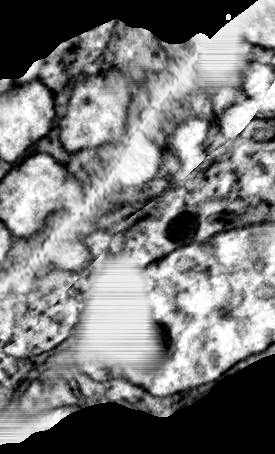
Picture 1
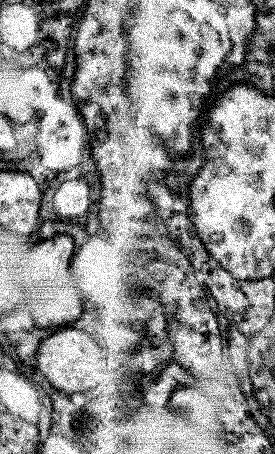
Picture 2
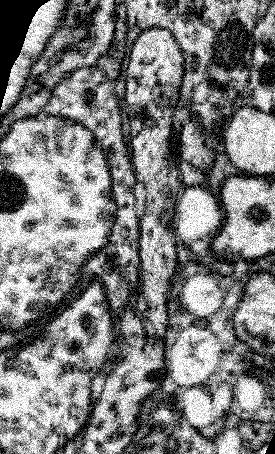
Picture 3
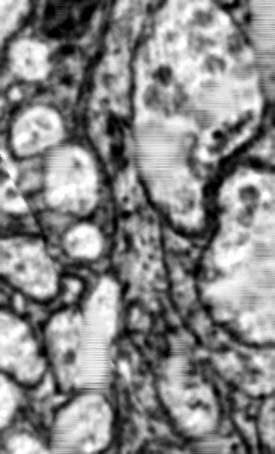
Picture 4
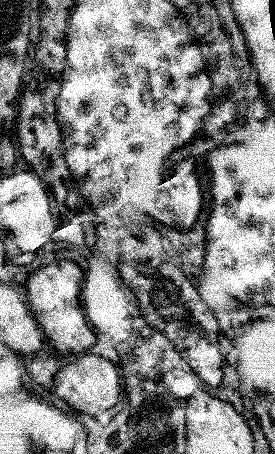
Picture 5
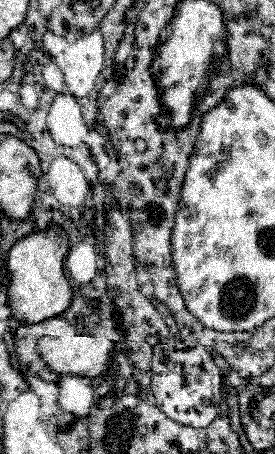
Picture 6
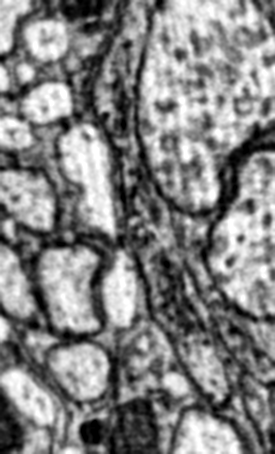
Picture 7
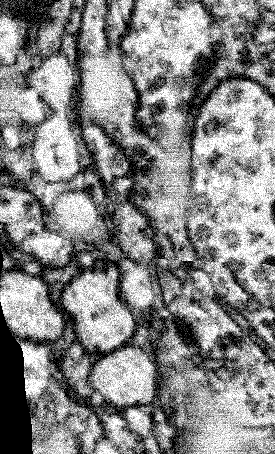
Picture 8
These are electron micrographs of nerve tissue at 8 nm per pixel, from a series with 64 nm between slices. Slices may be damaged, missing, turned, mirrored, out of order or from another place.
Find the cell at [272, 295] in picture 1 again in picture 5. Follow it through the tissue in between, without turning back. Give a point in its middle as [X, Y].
[251, 252]

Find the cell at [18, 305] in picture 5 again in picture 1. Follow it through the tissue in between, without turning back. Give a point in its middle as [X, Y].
[25, 115]

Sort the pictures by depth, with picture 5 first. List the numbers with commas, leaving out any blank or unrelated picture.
5, 7, 4, 2, 3, 8, 6, 1

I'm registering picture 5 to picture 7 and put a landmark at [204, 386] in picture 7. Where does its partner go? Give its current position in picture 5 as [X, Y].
[204, 380]

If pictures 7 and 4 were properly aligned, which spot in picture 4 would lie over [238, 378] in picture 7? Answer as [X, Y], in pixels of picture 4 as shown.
[225, 396]

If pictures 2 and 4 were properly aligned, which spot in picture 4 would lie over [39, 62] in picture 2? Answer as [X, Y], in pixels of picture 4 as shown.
[49, 97]

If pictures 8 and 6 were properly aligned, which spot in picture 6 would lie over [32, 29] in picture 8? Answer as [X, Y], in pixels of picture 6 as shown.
[73, 9]

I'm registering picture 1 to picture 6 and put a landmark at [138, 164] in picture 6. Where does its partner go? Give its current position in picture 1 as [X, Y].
[219, 191]

